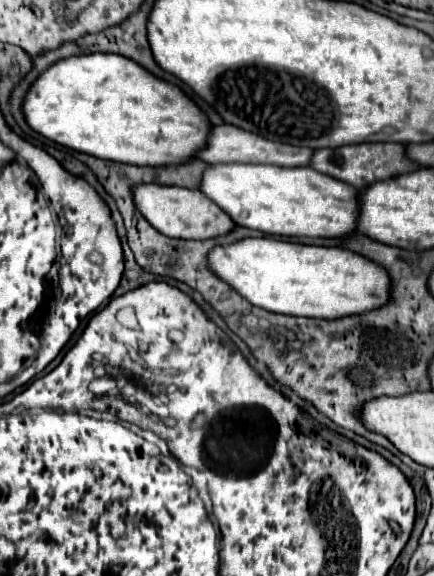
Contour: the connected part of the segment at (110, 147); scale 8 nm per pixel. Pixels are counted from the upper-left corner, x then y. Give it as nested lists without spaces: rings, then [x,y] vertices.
[[[118,54],[70,56],[56,62],[28,90],[24,116],[36,132],[62,146],[112,162],[154,168],[180,166],[196,158],[194,152],[206,144],[206,132],[212,128],[208,116],[178,86],[156,78],[140,64],[134,64],[130,58]]]

